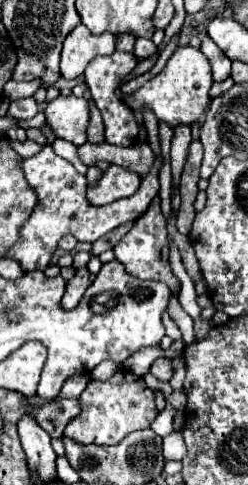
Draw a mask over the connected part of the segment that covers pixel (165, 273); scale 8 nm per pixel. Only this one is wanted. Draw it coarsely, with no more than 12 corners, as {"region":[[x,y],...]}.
{"region":[[159,197],[119,241],[115,259],[127,273],[181,283],[169,267]]}

